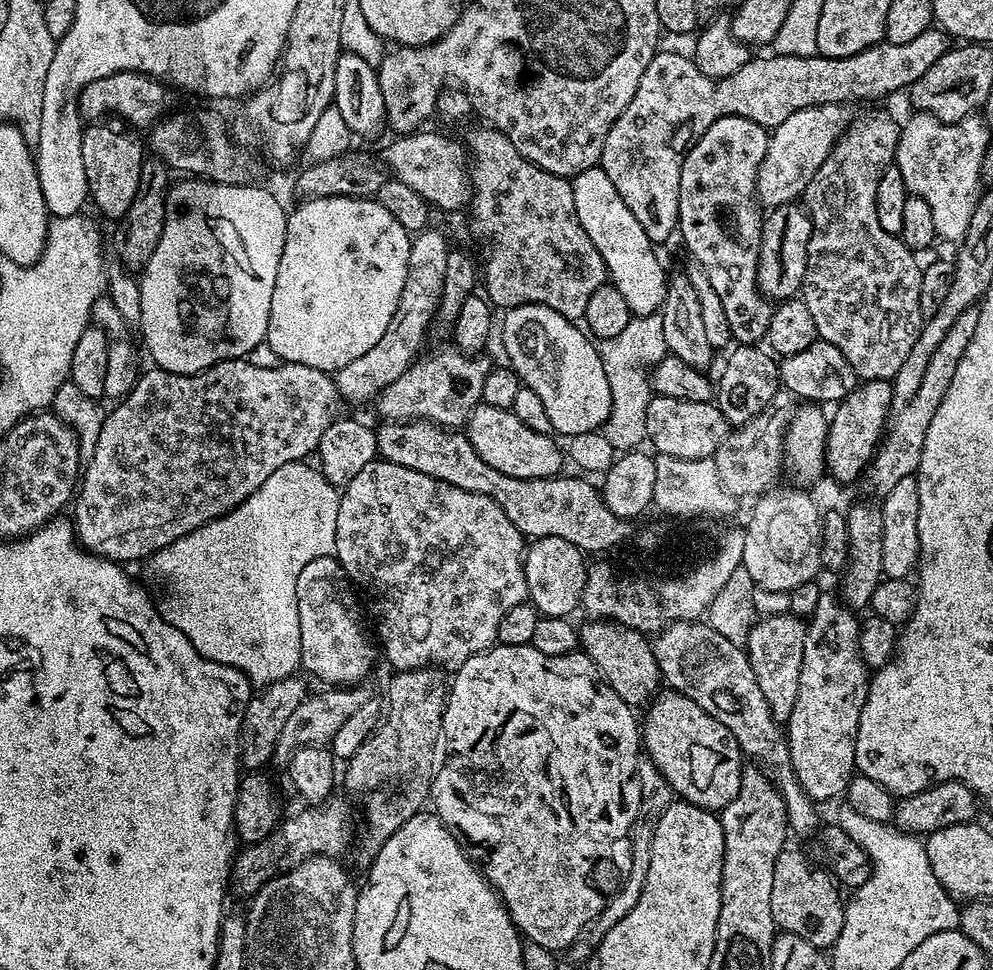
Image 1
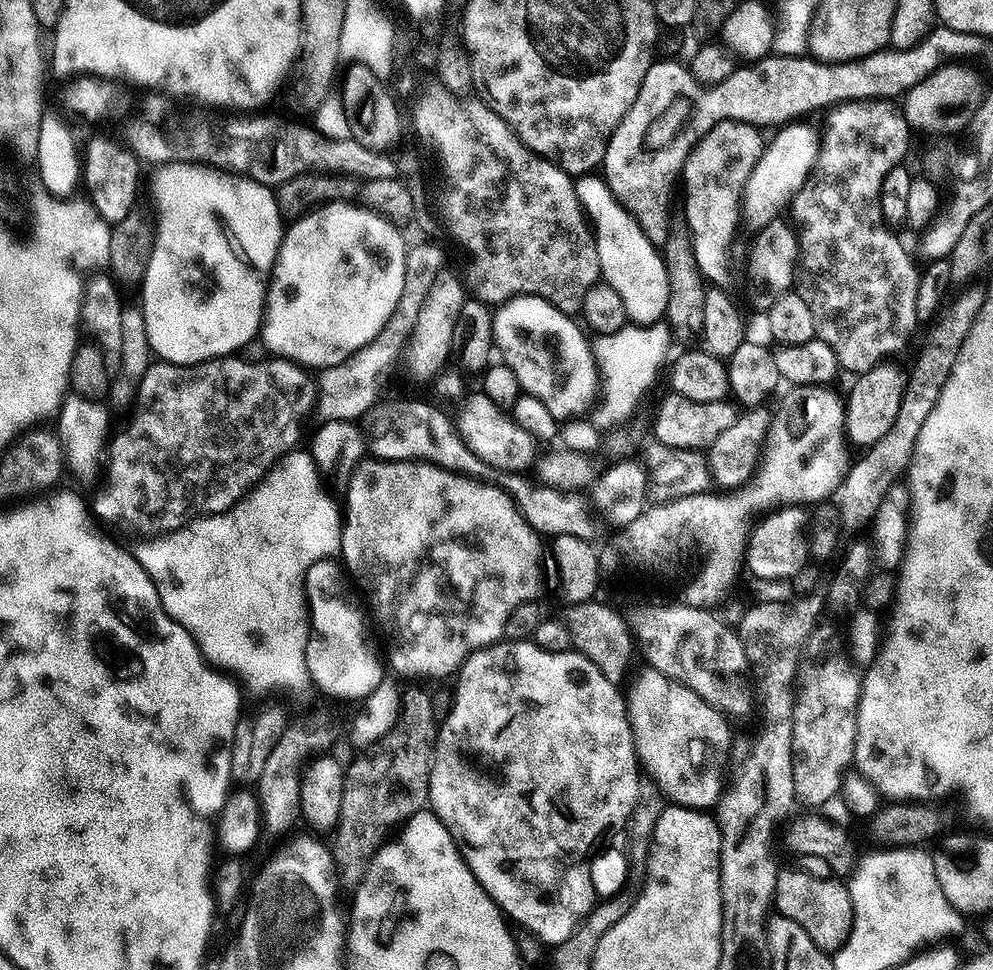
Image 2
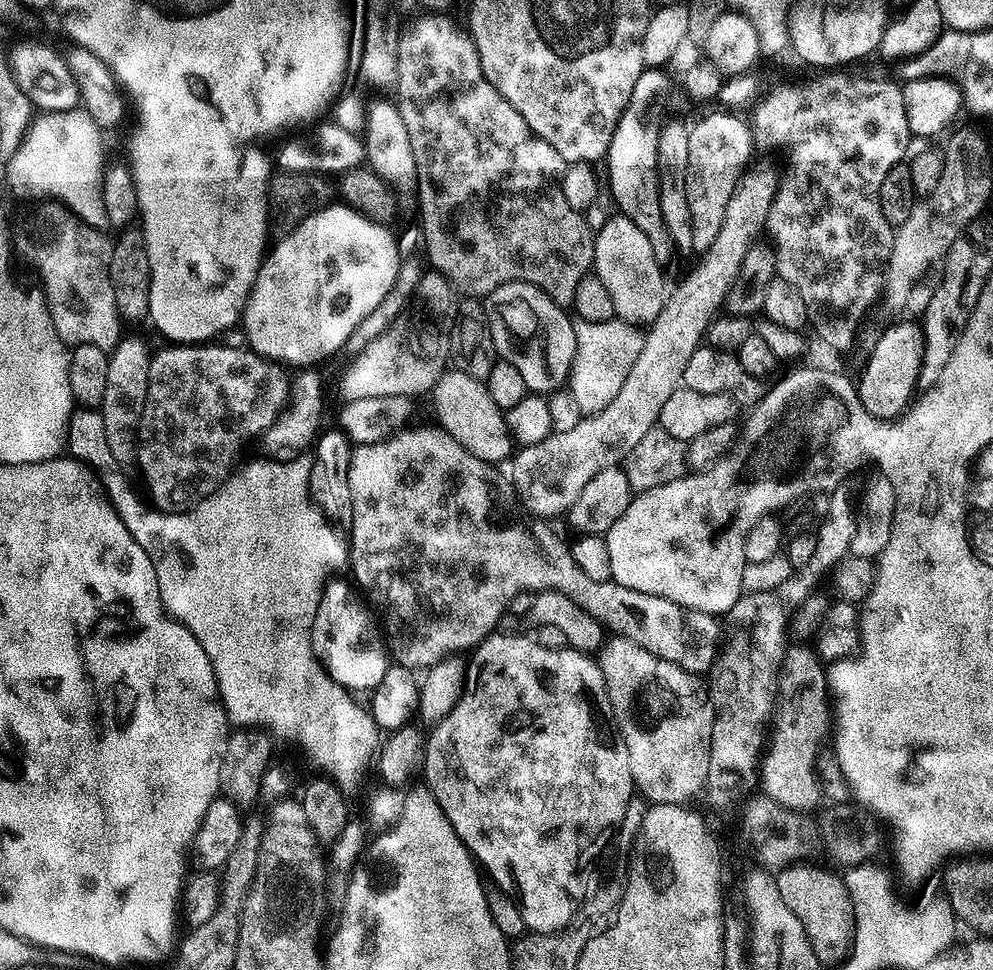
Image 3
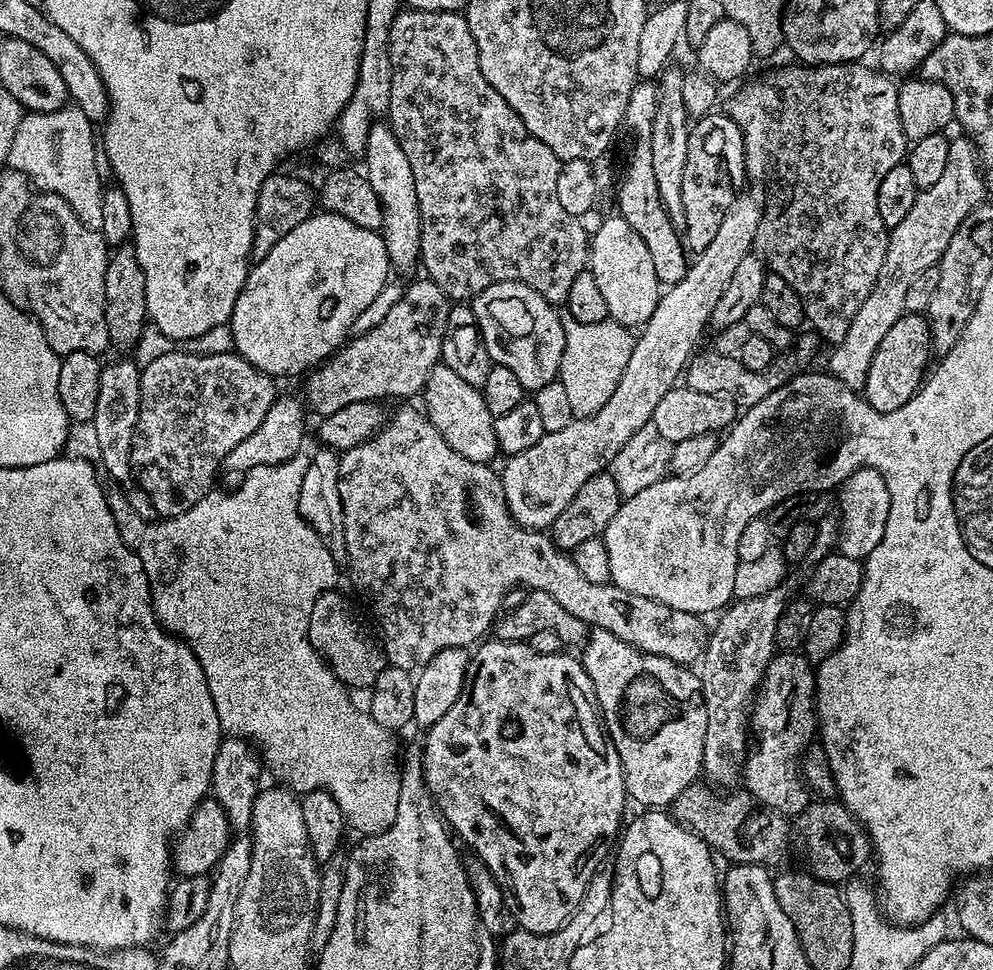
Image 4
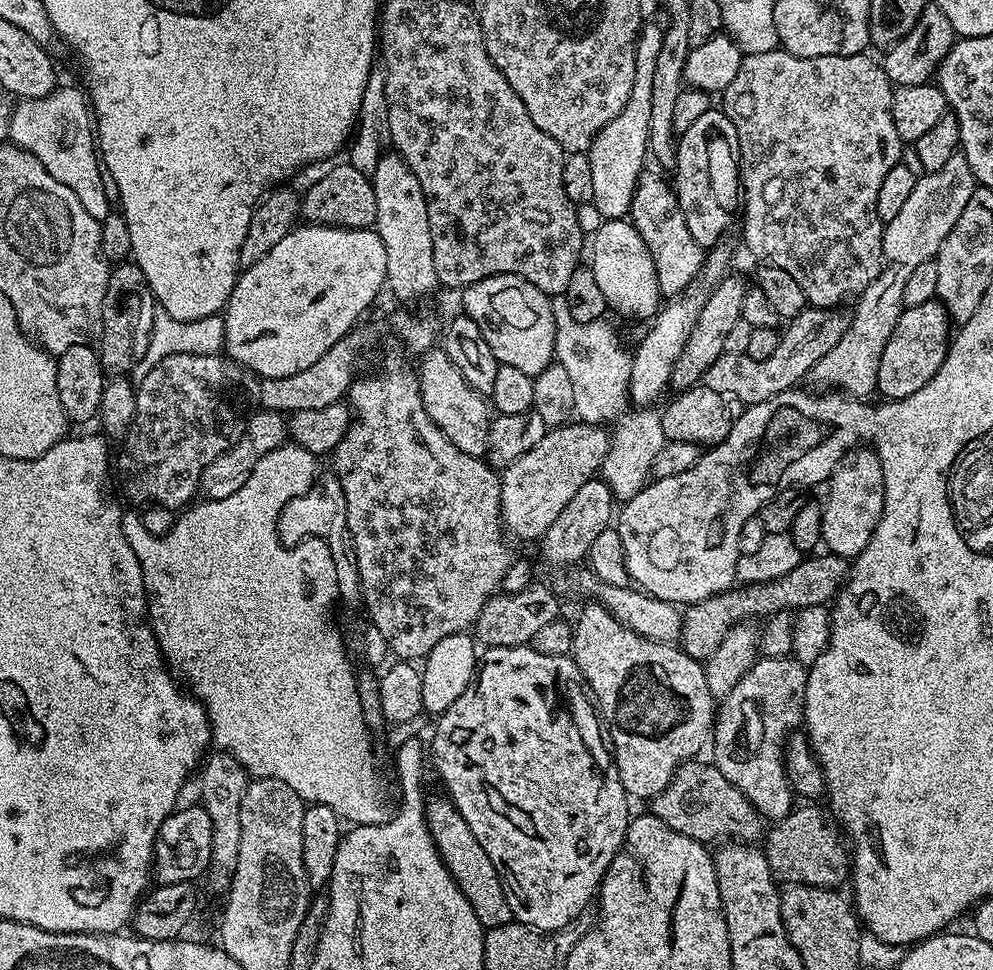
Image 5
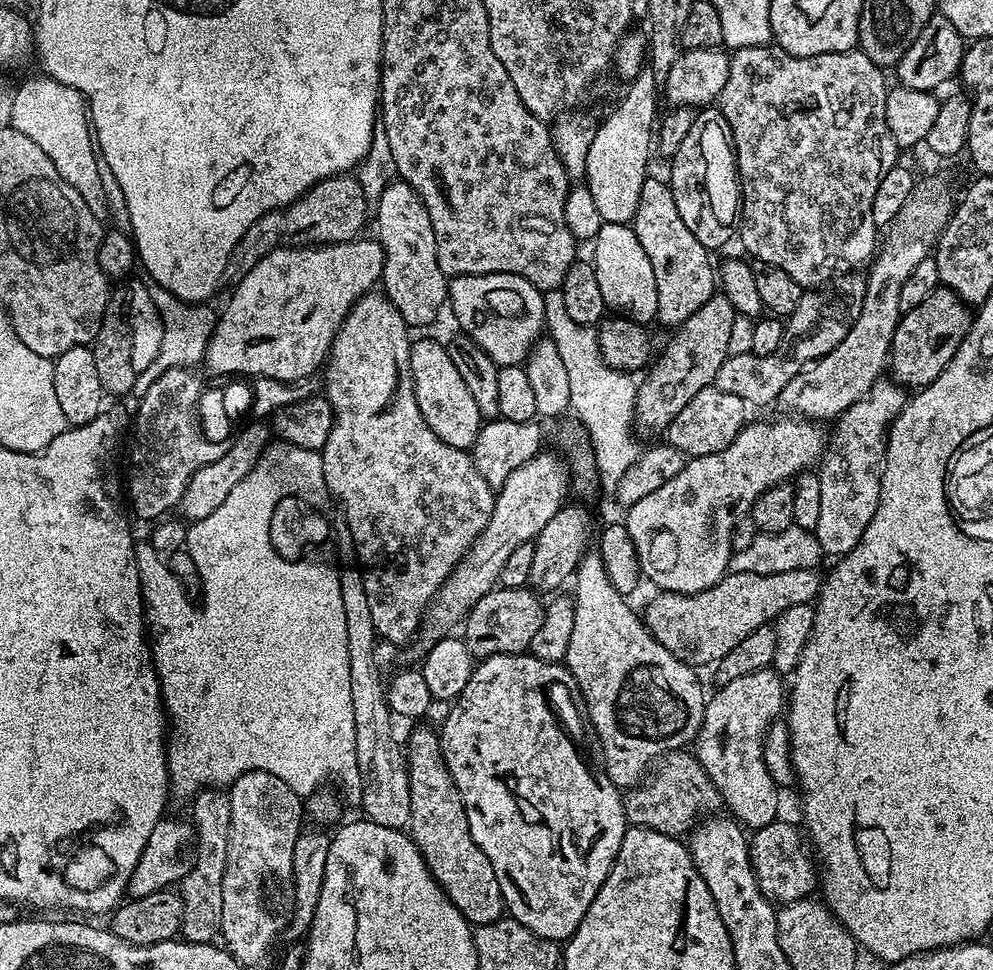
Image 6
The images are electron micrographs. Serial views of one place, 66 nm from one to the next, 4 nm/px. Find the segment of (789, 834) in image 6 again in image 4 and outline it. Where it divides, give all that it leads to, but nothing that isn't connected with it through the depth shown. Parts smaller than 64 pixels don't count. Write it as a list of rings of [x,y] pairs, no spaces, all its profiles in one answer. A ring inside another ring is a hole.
[[[839,799],[809,802],[804,811],[795,817],[794,832],[795,835],[796,832],[800,835],[800,844],[804,847],[804,860],[808,863],[805,864],[807,871],[830,884],[839,885],[855,877],[855,872],[867,860],[869,863],[874,856],[872,842],[864,825]]]

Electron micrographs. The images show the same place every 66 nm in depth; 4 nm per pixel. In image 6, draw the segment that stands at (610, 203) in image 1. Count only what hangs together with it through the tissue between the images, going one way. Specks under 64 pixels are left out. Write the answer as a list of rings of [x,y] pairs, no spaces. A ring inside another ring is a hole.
[[[601,223],[594,247],[590,260],[596,265],[598,287],[602,289],[605,305],[613,313],[651,325],[658,310],[658,282],[654,282],[654,266],[650,266],[650,258],[646,258],[646,250],[642,250],[636,232],[627,223]]]

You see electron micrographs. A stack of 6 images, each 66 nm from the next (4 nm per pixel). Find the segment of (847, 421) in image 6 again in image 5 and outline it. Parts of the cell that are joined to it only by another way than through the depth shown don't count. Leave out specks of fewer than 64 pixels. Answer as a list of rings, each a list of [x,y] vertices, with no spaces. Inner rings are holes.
[[[857,446],[845,456],[831,480],[827,481],[828,497],[822,500],[824,513],[822,514],[822,534],[820,539],[823,547],[833,556],[855,558],[859,552],[866,550],[878,522],[882,518],[884,509],[884,471],[875,450],[868,446]]]

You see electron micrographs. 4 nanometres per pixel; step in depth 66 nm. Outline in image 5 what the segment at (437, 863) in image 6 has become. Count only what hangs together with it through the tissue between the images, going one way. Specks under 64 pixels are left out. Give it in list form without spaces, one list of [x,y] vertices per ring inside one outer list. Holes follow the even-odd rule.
[[[439,794],[427,801],[424,806],[424,817],[432,835],[434,846],[442,858],[442,862],[450,870],[456,885],[466,894],[466,902],[474,906],[474,914],[478,914],[478,922],[485,930],[506,926],[513,923],[514,917],[510,910],[510,902],[506,902],[504,882],[501,880],[494,862],[490,862],[490,854],[482,850],[482,842],[474,838],[474,830],[466,826],[466,818],[458,811],[447,795]]]

